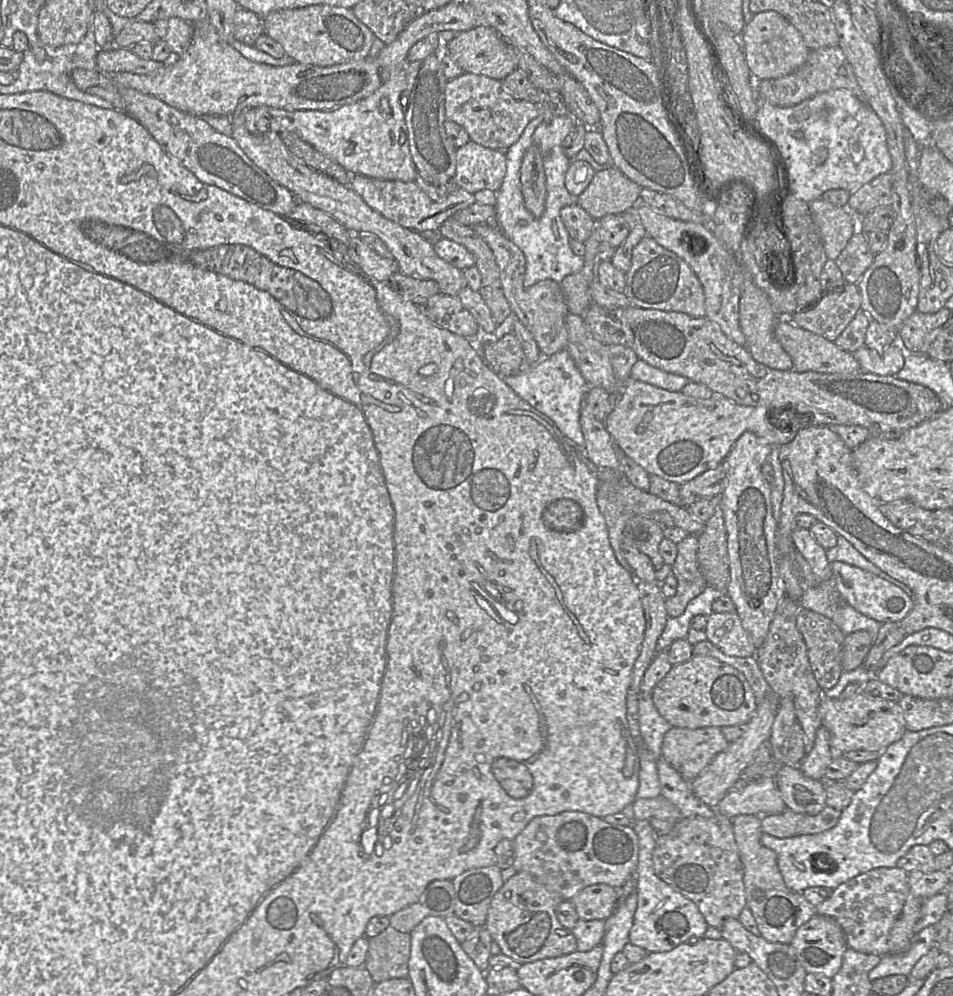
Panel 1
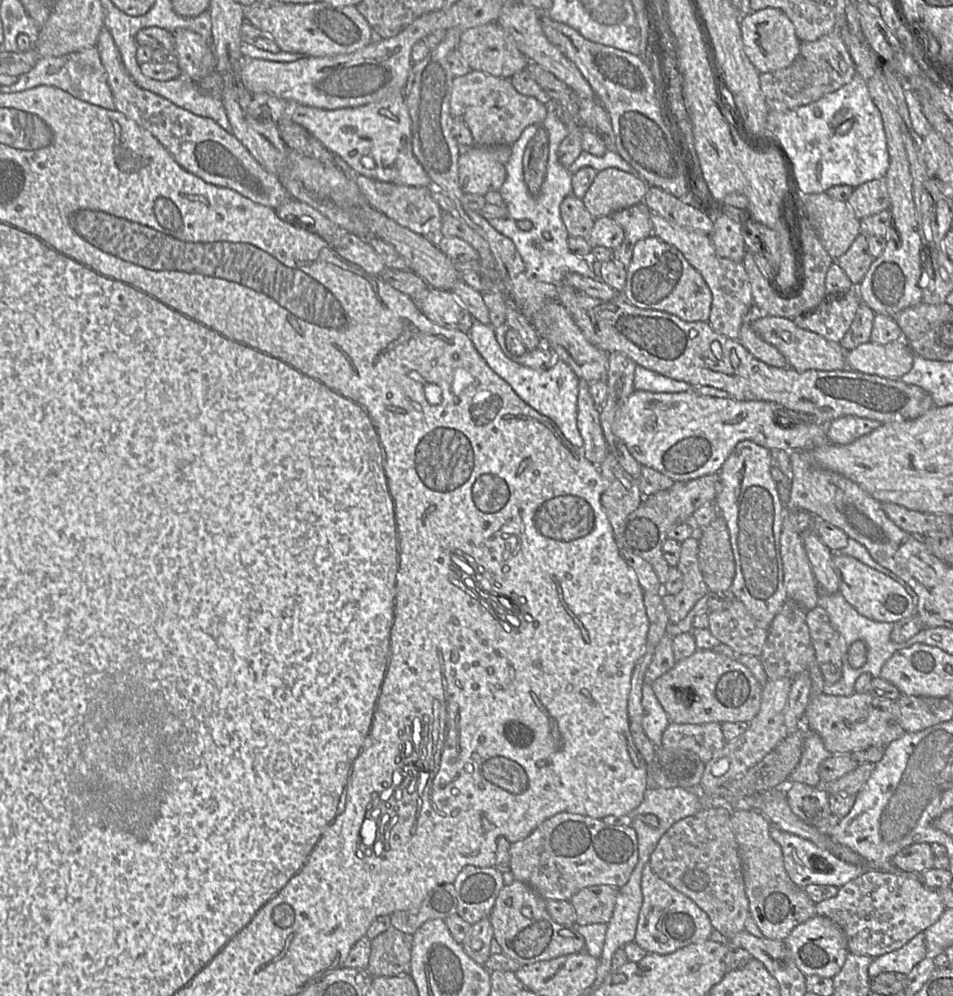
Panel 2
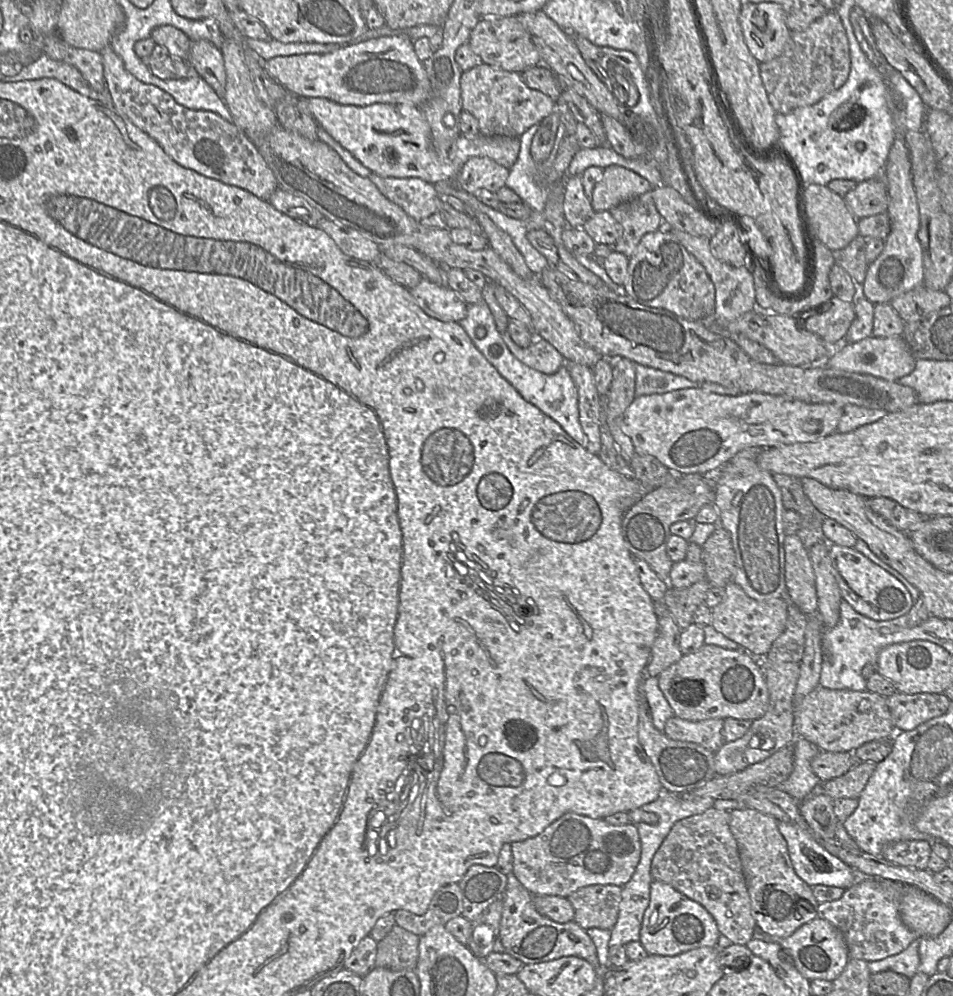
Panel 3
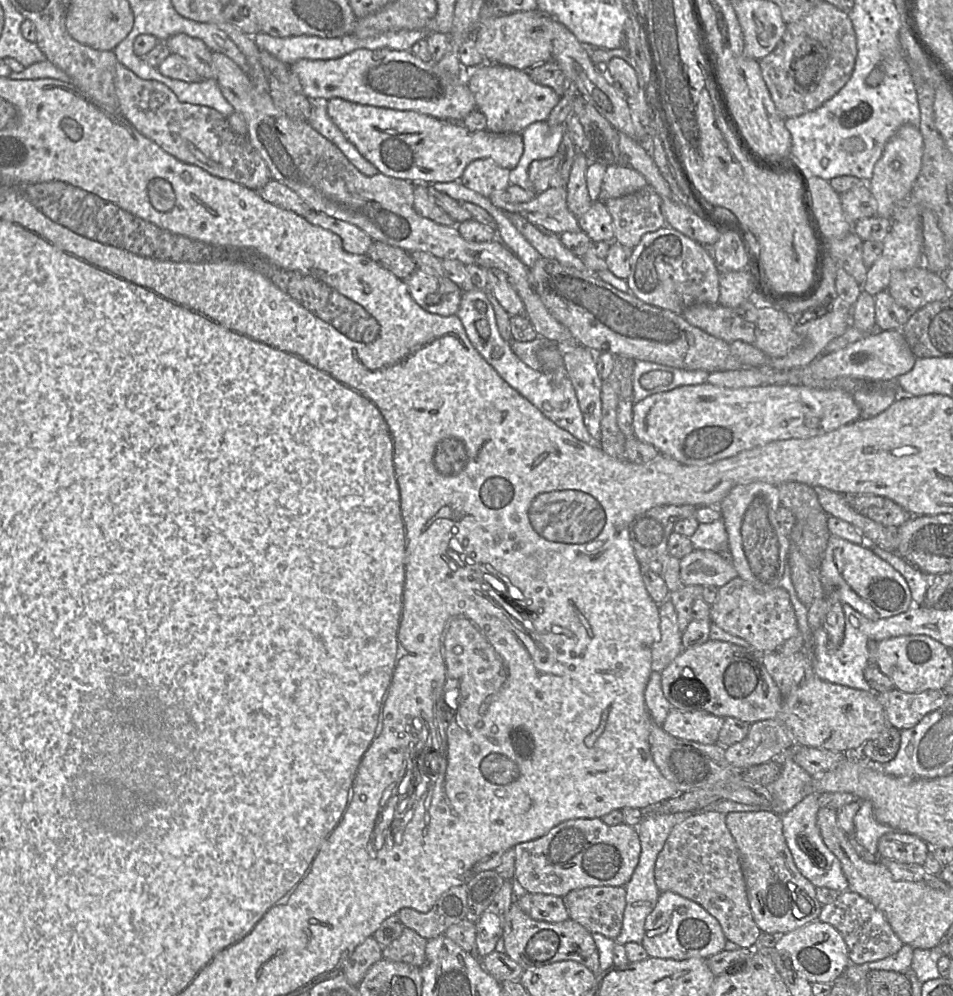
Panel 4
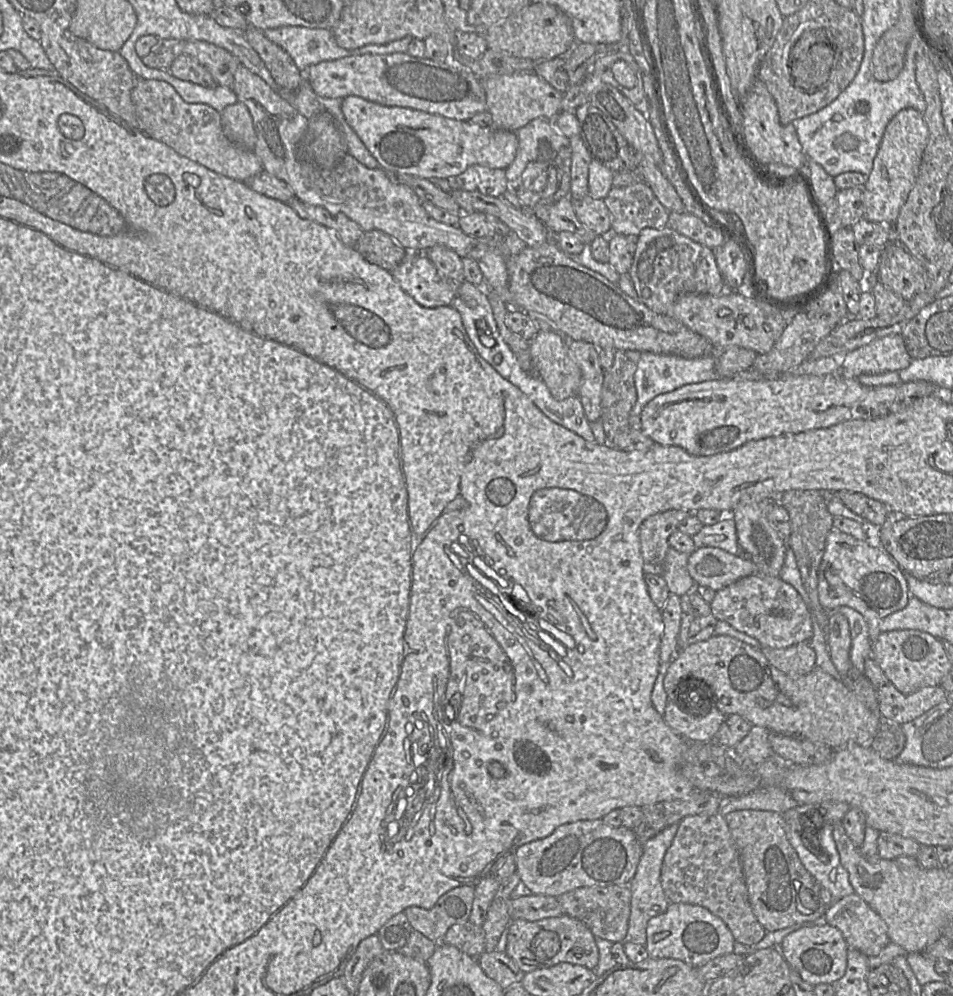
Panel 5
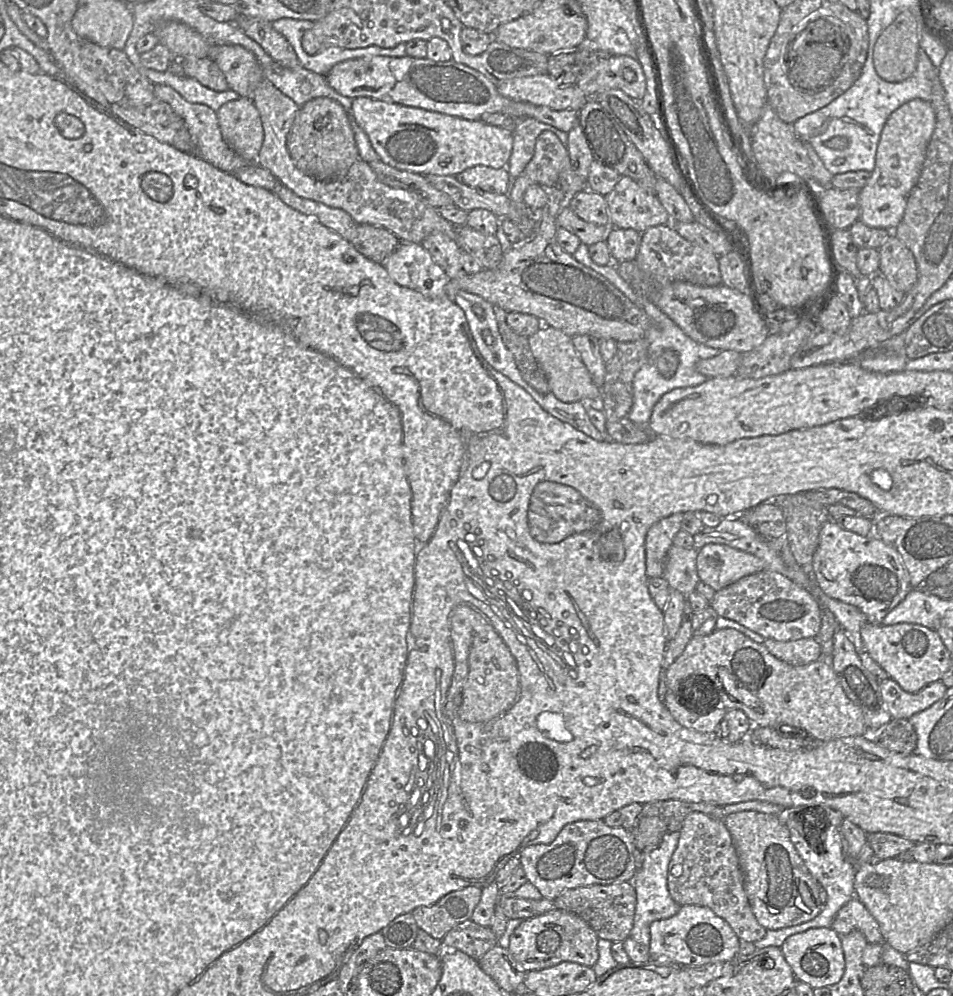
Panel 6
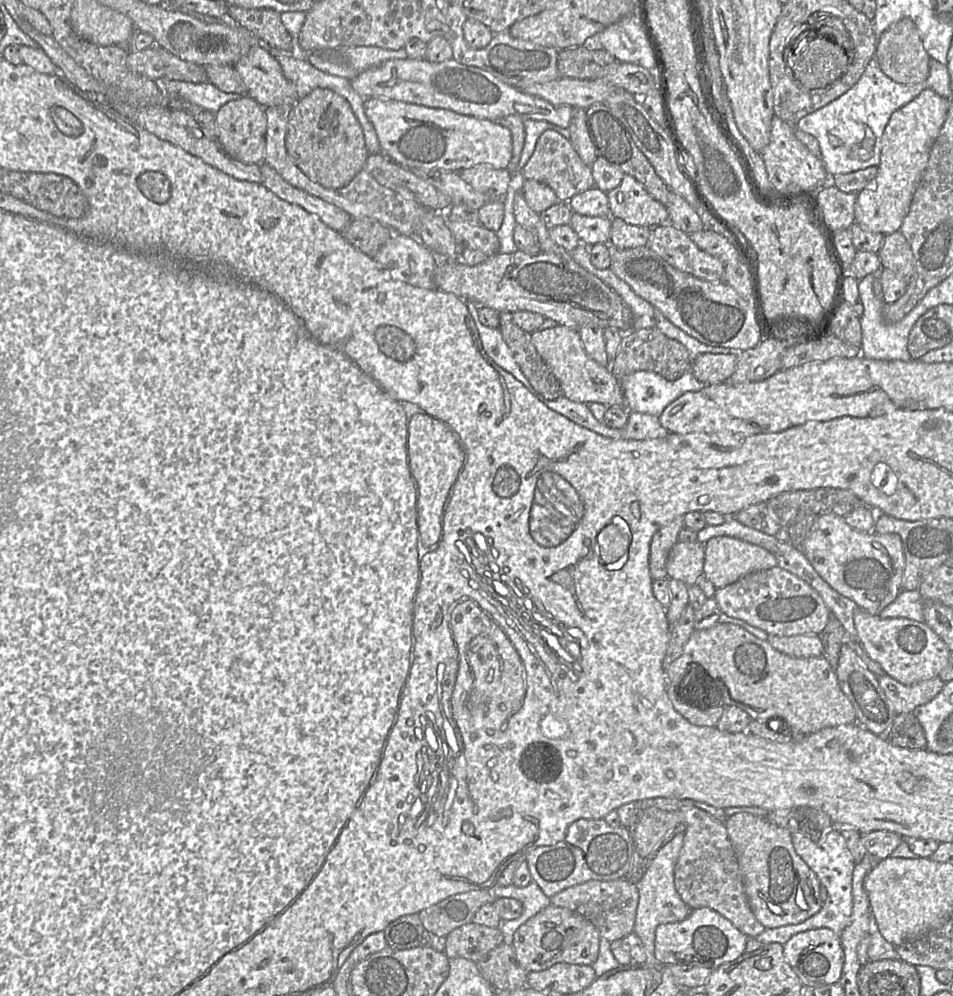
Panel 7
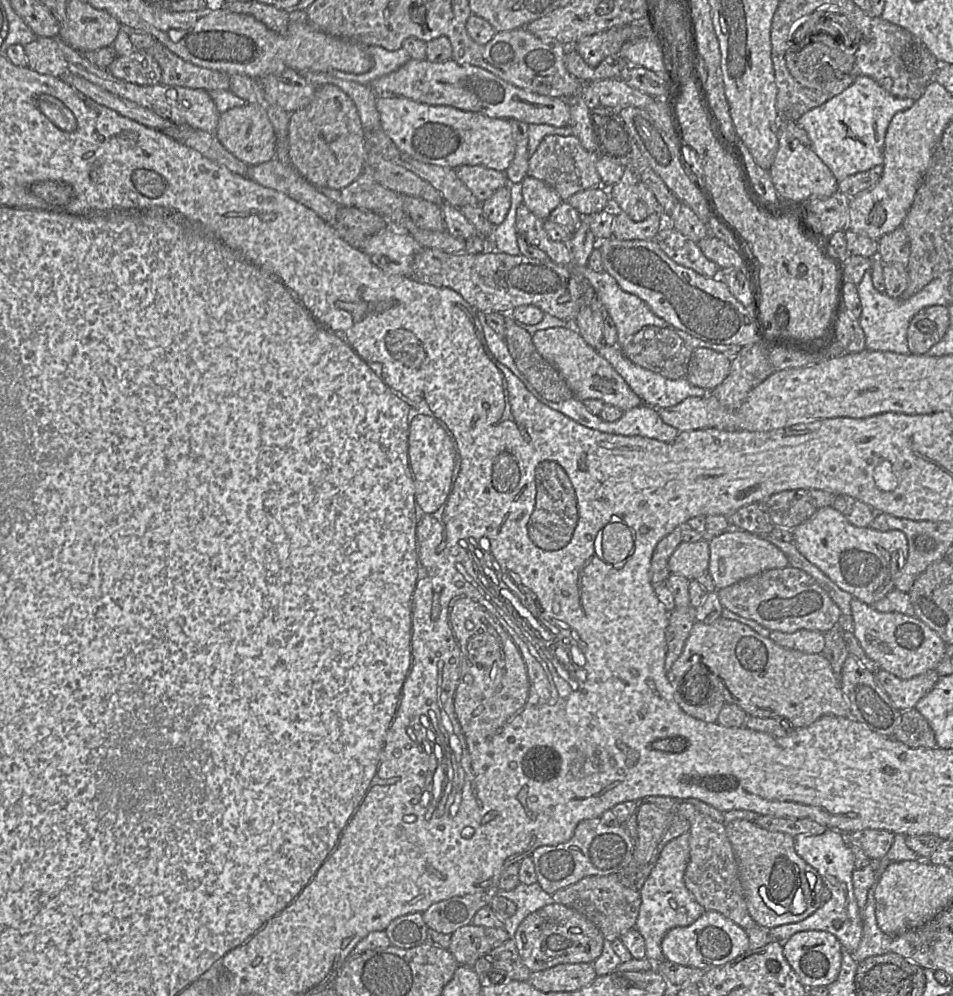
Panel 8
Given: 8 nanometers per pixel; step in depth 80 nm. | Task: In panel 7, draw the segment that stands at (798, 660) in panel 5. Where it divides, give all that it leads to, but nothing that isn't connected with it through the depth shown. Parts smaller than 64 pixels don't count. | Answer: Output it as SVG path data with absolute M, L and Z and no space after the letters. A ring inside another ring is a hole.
M769 635L766 640L775 650L795 657L811 658L822 656L823 646L817 635L780 637Z

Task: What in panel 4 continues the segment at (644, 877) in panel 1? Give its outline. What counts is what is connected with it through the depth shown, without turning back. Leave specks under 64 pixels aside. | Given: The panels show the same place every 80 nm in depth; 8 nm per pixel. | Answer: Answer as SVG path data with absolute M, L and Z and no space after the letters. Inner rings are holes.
M661 892L653 911L646 917L642 946L650 957L674 960L708 959L725 949L727 939L716 918L696 902L674 892Z

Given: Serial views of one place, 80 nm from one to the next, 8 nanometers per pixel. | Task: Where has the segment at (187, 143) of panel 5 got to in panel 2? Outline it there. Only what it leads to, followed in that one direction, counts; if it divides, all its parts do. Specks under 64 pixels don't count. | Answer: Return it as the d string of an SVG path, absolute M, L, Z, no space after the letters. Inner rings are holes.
M106 27L98 36L96 48L107 75L115 110L149 131L183 169L206 183L232 189L254 203L272 209L291 198L278 175L271 174L259 164L232 133L225 131L210 118L192 114L162 96L139 87L127 72Z

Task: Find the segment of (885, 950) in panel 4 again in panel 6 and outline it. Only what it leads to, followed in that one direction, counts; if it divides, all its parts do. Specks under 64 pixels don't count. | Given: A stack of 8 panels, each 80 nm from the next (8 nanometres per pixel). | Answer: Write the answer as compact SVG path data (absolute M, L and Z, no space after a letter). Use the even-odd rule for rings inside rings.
M856 897L849 900L838 911L831 927L840 936L857 930L864 935L867 943L882 944L884 942L879 924Z

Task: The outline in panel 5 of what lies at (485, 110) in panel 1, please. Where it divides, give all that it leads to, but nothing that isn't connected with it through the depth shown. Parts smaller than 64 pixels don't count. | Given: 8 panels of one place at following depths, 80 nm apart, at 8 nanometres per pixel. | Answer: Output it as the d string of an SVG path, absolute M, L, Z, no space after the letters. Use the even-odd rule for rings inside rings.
M533 71L490 76L481 79L486 96L486 111L492 116L492 127L517 131L536 118L559 114L564 93L559 92Z

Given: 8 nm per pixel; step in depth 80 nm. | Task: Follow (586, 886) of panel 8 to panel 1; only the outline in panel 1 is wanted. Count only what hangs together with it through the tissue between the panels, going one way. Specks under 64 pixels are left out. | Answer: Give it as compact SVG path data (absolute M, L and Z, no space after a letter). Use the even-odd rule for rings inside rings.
M593 884L570 901L579 919L606 921L618 904L618 890L607 884Z

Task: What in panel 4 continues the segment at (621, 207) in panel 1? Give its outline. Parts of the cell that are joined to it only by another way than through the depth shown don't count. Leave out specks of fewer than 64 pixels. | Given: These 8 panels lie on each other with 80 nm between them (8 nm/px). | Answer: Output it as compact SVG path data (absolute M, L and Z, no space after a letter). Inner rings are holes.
M610 164L606 167L597 201L606 202L611 198L634 193L647 185L644 176L629 165Z

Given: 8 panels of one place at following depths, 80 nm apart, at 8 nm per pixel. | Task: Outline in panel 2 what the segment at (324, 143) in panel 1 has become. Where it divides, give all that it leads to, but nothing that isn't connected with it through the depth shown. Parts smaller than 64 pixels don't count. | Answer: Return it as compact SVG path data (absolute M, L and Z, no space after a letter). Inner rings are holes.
M403 92L359 107L325 110L267 93L252 94L249 114L275 124L292 121L305 128L328 151L340 156L361 176L399 185L429 187L431 180L413 154L411 118Z

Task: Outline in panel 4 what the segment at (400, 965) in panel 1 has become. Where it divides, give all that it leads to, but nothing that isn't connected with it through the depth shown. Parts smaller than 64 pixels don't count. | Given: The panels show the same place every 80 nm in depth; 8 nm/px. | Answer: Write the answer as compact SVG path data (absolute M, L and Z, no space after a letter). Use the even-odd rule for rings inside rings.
M405 927L398 939L382 949L382 958L421 968L426 958L426 944L425 938Z

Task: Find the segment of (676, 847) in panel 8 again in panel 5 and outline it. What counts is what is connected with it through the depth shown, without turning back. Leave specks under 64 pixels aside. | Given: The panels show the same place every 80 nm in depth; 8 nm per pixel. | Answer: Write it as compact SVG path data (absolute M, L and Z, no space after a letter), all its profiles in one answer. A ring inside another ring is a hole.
M674 823L666 827L643 845L642 855L636 873L629 883L631 891L631 912L628 920L628 932L625 937L625 942L645 946L648 921L655 916L665 913L670 904L661 886L660 874L665 853L672 844L678 826L679 824Z

